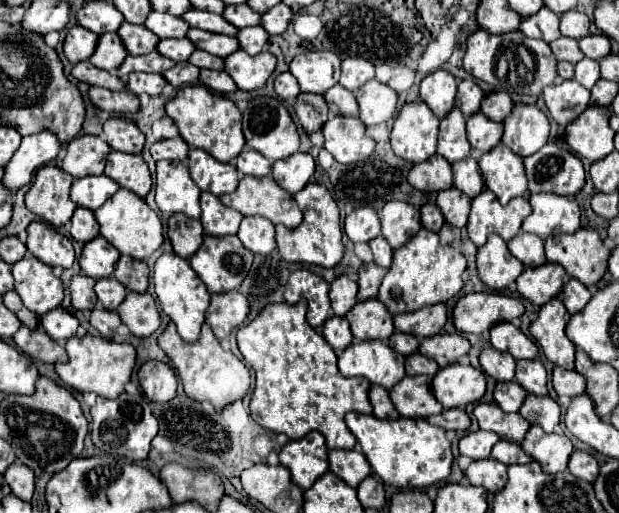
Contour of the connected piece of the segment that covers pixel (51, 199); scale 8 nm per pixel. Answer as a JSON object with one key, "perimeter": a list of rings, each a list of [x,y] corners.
{"perimeter":[[[56,165],[40,167],[26,193],[26,207],[52,227],[66,225],[76,209],[76,203],[68,195],[72,181],[74,179]]]}

